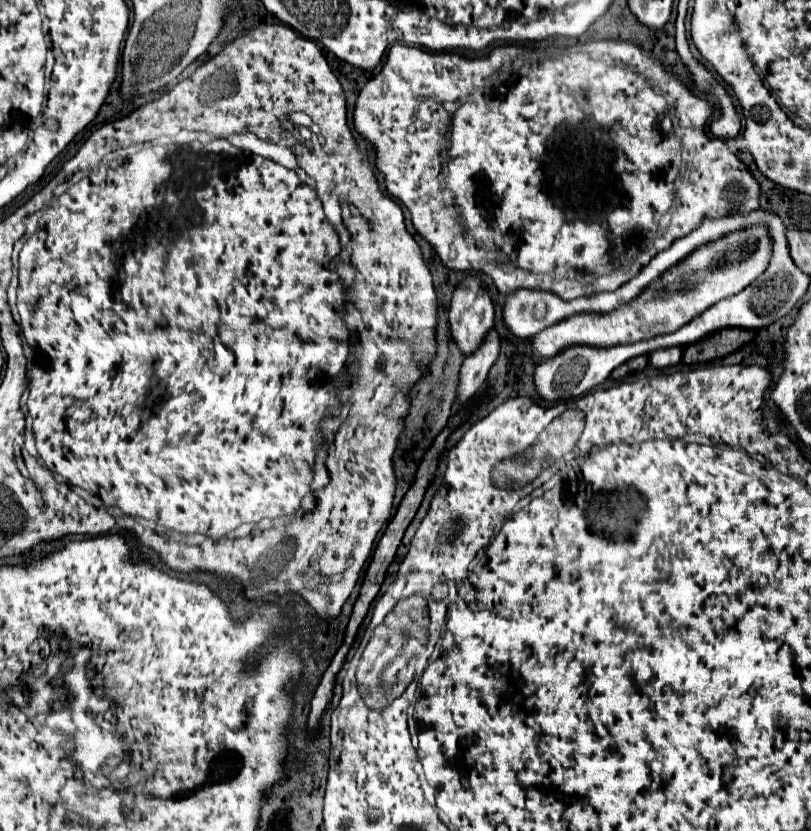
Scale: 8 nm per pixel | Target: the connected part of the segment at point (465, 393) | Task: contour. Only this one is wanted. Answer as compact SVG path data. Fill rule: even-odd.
M491 328L489 334L485 336L485 340L481 342L479 350L469 354L463 360L461 380L459 380L459 400L461 400L461 404L471 400L481 390L483 382L487 380L487 372L493 366L493 362L497 360L499 352L501 352L499 332L495 328Z

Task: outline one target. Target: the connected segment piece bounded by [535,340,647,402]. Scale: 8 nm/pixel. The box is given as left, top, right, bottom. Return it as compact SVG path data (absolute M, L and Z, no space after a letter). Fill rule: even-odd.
M639 340L633 344L617 344L613 348L595 348L595 346L569 346L565 350L561 350L559 354L555 354L553 358L543 360L537 366L537 376L535 376L535 386L539 390L539 396L551 402L567 402L567 400L575 400L583 394L587 394L589 390L593 390L595 386L599 386L601 382L605 382L611 372L621 366L623 362L627 362L633 356L639 354L647 354L647 348L643 348L643 344L647 344L647 340Z

